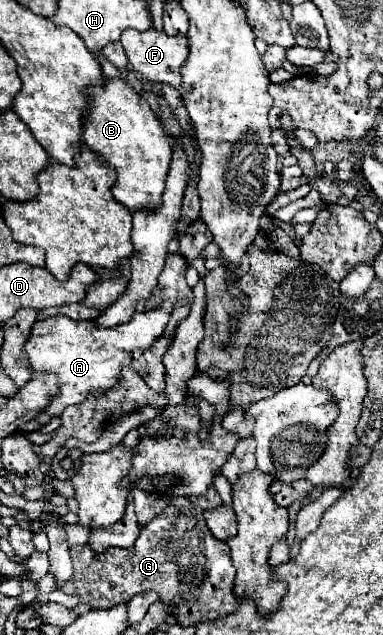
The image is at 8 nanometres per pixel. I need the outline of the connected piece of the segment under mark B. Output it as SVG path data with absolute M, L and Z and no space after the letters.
M107 79L103 87L91 87L89 109L83 125L83 143L117 173L113 197L131 211L161 209L165 179L171 167L173 149L163 125L147 101L121 79Z

